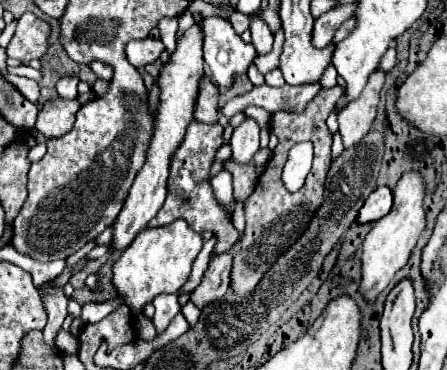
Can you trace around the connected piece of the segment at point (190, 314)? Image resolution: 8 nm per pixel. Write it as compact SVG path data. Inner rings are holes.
M191 301L181 309L181 313L185 315L185 319L187 319L189 327L195 327L195 325L197 325L197 321L199 321L199 315L201 315L201 311L199 311Z

